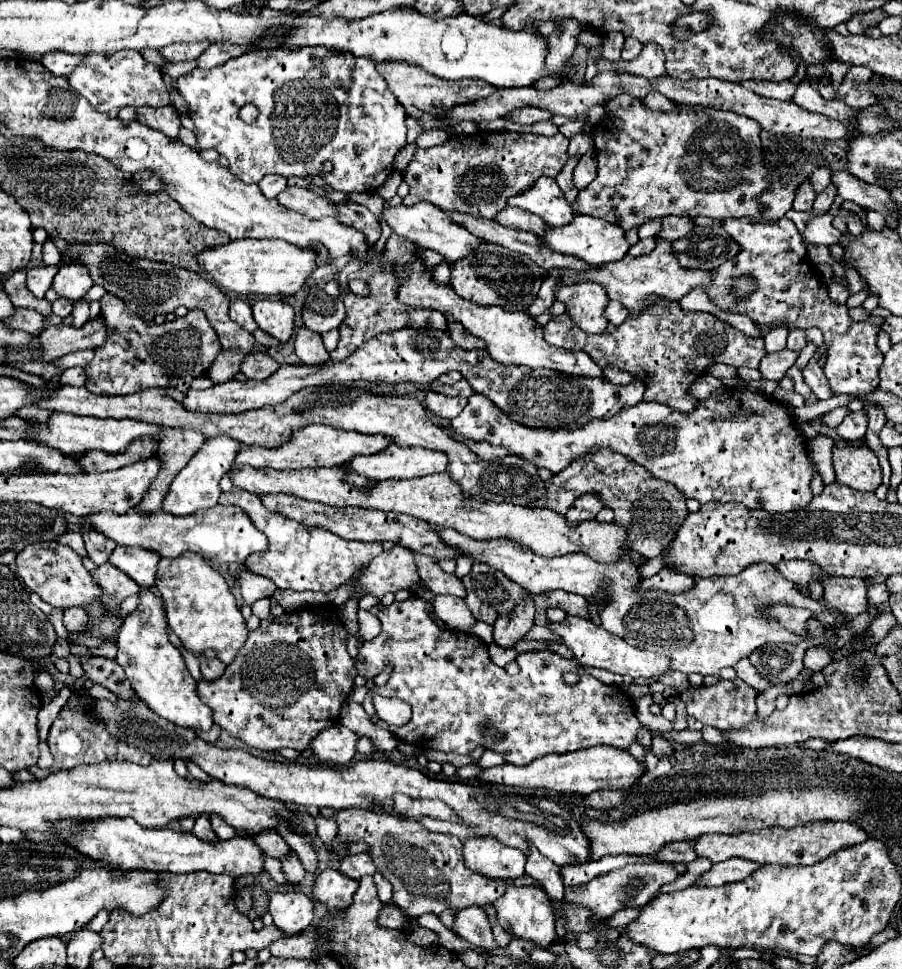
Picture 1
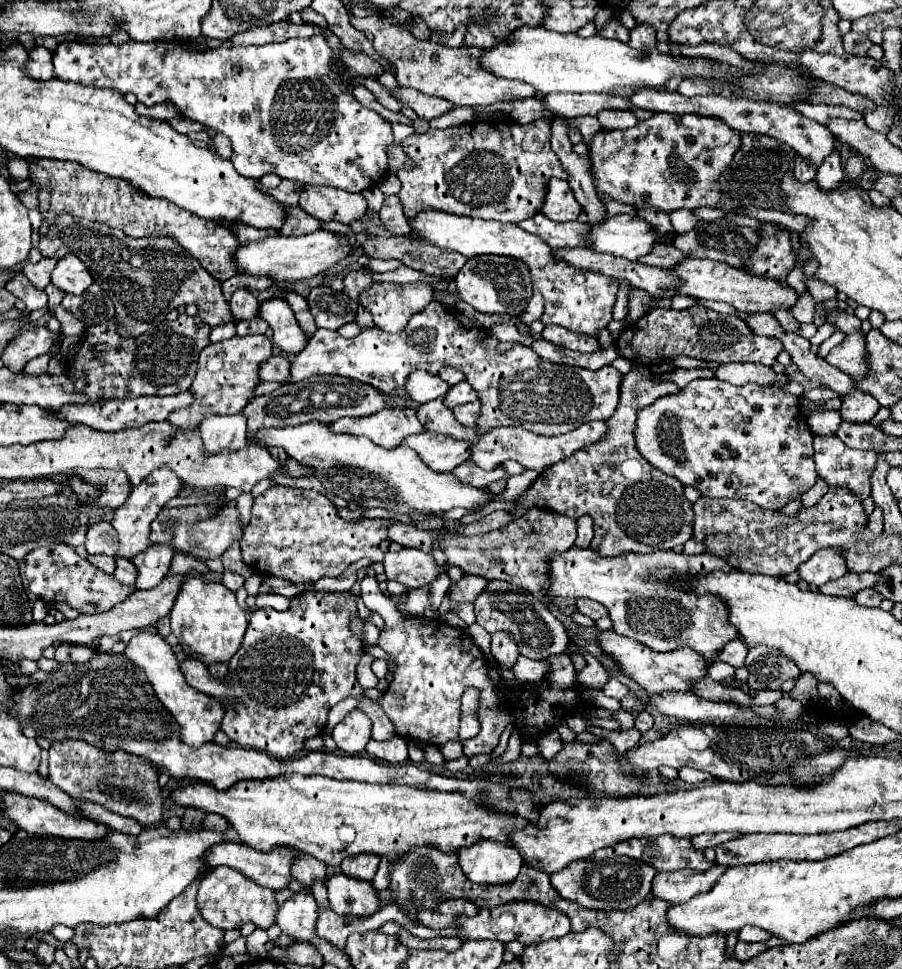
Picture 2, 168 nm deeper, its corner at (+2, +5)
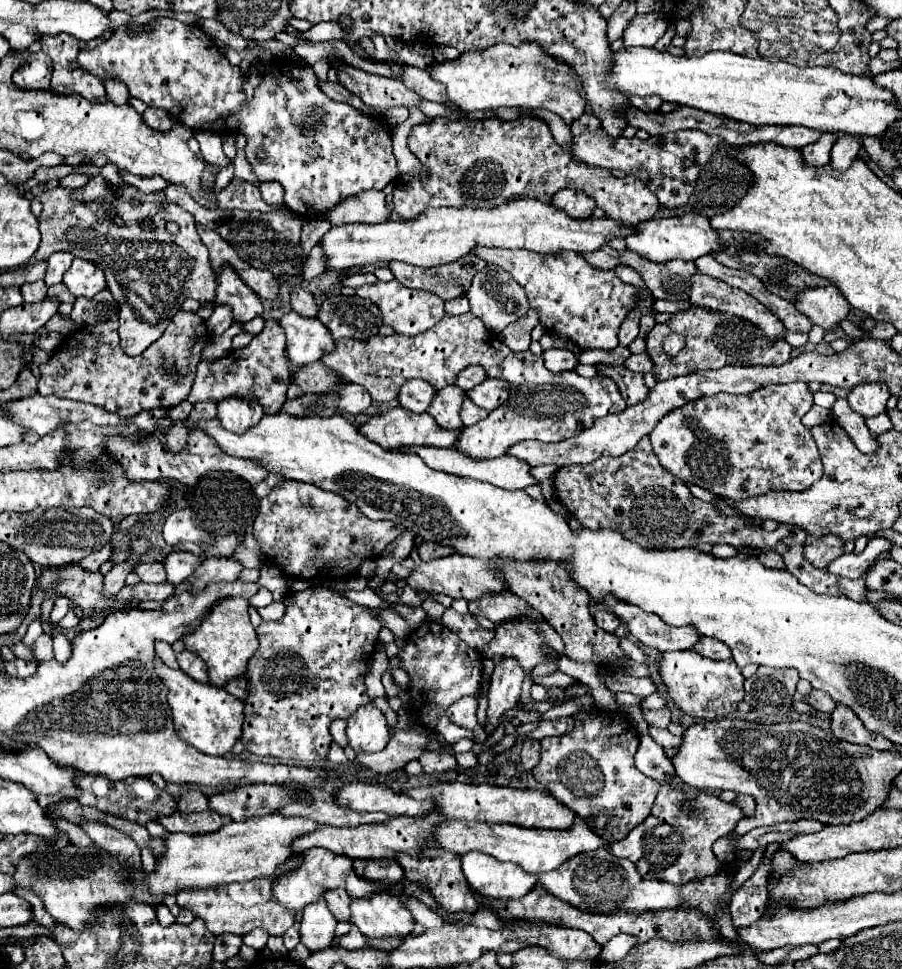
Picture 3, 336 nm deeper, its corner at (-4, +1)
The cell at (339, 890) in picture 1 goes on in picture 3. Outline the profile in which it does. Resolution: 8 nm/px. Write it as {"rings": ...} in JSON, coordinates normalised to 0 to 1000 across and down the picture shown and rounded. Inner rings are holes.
{"rings":[[[428,921],[415,923],[408,929],[390,929],[390,954],[397,958],[406,968],[450,968],[459,962],[459,945],[457,941],[439,927]]]}

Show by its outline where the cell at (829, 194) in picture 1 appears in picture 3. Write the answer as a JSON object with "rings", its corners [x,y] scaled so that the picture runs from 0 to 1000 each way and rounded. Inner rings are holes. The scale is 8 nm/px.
{"rings":[[[936,140],[936,142],[927,144],[922,151],[922,171],[927,175],[940,175],[940,171],[951,161],[953,153],[956,153],[956,147],[945,140]]]}

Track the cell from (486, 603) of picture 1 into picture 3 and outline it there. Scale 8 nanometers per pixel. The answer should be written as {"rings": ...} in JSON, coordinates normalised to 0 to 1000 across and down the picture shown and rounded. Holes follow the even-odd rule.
{"rings":[[[561,642],[561,644],[550,648],[548,660],[541,663],[541,667],[537,667],[534,675],[537,675],[537,679],[548,679],[548,677],[574,679],[581,693],[588,696],[590,689],[601,685],[601,683],[623,679],[625,677],[625,663],[623,663],[621,654],[616,654],[616,650],[612,650],[612,646],[605,644],[605,642],[601,642],[601,644],[594,644],[594,642]]]}

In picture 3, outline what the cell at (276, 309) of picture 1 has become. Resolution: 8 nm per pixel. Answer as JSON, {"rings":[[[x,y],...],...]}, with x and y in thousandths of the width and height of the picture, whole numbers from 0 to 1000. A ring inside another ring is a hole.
{"rings":[[[328,322],[315,324],[310,330],[317,341],[317,363],[326,378],[339,378],[353,374],[359,365],[373,361],[370,349],[353,328],[337,328]]]}

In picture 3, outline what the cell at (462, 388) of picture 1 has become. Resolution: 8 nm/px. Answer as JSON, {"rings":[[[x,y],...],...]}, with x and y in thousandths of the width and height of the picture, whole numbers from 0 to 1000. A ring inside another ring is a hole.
{"rings":[[[452,392],[441,405],[441,419],[457,425],[472,425],[483,402],[472,392]]]}

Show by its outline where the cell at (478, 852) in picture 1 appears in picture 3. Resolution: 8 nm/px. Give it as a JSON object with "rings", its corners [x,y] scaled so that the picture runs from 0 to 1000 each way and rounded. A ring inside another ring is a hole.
{"rings":[[[519,879],[512,885],[512,898],[521,916],[537,927],[579,927],[585,923],[596,906],[581,900],[568,890],[552,890],[541,881]]]}

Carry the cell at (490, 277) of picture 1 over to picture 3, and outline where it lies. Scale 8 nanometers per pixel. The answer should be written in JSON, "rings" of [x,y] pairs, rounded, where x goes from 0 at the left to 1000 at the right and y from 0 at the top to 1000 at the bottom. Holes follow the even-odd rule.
{"rings":[[[545,272],[537,275],[537,279],[532,279],[532,283],[525,285],[523,295],[517,301],[517,308],[521,310],[521,322],[528,328],[532,328],[537,336],[545,341],[545,345],[554,345],[565,332],[572,332],[585,322],[585,310],[583,310],[581,297],[572,289],[568,289],[563,281],[552,279],[552,275],[545,275]]]}

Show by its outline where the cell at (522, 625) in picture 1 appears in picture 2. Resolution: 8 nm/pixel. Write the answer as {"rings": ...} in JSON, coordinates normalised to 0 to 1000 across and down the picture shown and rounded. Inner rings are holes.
{"rings":[[[561,652],[545,654],[545,675],[554,689],[568,689],[572,679],[576,677],[572,663]]]}

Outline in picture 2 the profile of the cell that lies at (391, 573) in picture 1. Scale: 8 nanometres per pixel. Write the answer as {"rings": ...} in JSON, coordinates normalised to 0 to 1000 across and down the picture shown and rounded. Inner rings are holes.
{"rings":[[[446,566],[443,570],[428,570],[426,592],[430,599],[441,599],[450,607],[466,607],[477,603],[490,590],[483,584],[479,572],[459,566]]]}

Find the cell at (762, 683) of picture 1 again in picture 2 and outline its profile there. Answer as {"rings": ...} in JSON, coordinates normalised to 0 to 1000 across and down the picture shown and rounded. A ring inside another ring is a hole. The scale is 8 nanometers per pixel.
{"rings":[[[812,660],[807,663],[800,673],[796,675],[796,679],[814,689],[823,689],[825,687],[825,679],[827,679],[827,667],[820,660]]]}

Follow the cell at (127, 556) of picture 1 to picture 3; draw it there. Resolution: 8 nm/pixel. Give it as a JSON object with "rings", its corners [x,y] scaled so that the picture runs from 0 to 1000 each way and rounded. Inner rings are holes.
{"rings":[[[188,570],[186,576],[182,578],[186,601],[195,605],[195,603],[213,596],[217,584],[222,584],[224,580],[226,580],[226,576],[217,574],[213,570]]]}

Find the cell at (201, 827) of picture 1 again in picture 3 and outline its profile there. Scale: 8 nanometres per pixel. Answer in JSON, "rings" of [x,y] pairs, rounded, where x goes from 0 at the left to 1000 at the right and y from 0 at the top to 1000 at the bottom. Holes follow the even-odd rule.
{"rings":[[[206,813],[197,821],[197,834],[200,838],[224,838],[231,834],[231,821],[220,813]]]}

